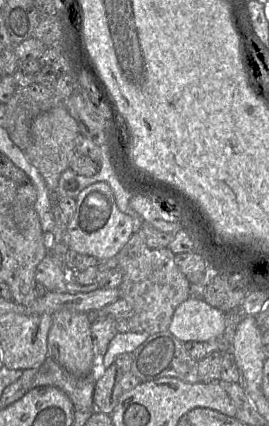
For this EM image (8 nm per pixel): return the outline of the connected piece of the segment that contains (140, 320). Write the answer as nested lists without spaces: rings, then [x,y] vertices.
[[[134,232],[117,254],[117,265],[122,271],[122,283],[119,286],[120,298],[125,299],[134,308],[135,314],[129,318],[130,332],[152,335],[168,330],[175,309],[190,296],[191,283],[175,262],[175,254],[168,248],[152,249],[142,236]]]

